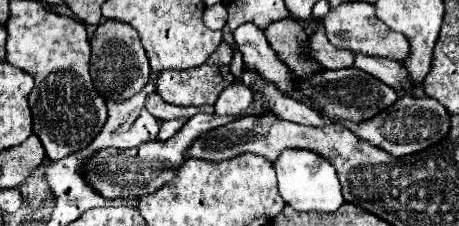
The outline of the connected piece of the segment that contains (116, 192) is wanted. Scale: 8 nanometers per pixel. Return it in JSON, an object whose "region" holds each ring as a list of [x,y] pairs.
{"region":[[[252,87],[252,91],[254,91],[252,103],[240,115],[224,115],[224,117],[220,117],[220,115],[198,113],[192,119],[188,119],[188,123],[172,139],[168,139],[166,143],[150,141],[150,143],[142,143],[142,145],[126,149],[126,151],[122,151],[122,149],[100,149],[100,151],[96,151],[84,163],[84,177],[86,177],[88,185],[96,193],[100,193],[104,199],[128,199],[128,197],[140,199],[142,195],[148,195],[148,193],[156,191],[156,187],[162,187],[164,183],[174,179],[176,167],[180,167],[180,163],[186,159],[186,151],[190,147],[190,141],[196,139],[196,135],[200,135],[204,131],[210,131],[214,127],[226,125],[226,123],[236,121],[236,119],[246,117],[246,115],[260,117],[260,115],[270,113],[270,107],[268,107],[268,101],[264,99],[264,95],[260,91],[256,91],[254,87]]]}

